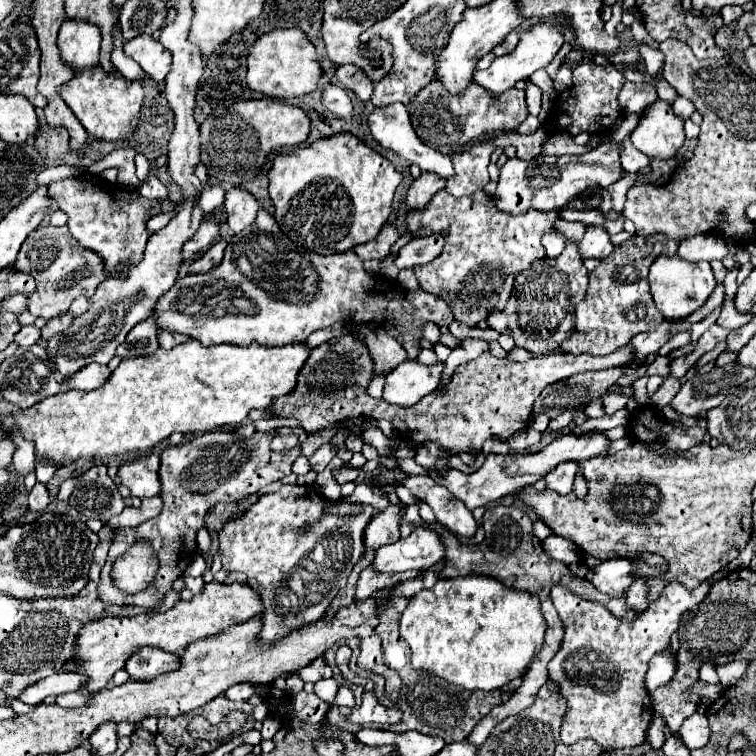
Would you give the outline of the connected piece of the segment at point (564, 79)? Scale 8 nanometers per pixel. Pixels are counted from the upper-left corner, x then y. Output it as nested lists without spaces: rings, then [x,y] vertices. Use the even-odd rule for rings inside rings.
[[[562,64],[557,74],[553,77],[553,85],[558,93],[569,89],[572,85],[571,67],[567,64]]]

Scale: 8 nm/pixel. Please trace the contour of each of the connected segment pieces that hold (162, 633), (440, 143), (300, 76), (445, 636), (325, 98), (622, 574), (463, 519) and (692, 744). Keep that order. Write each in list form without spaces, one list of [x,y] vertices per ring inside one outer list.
[[[208,583],[200,595],[196,595],[192,601],[180,601],[178,607],[172,607],[166,613],[148,611],[140,613],[136,617],[104,617],[98,621],[88,623],[88,627],[80,629],[78,641],[76,641],[76,655],[78,659],[78,673],[86,673],[88,685],[84,691],[94,693],[102,691],[112,675],[124,667],[124,663],[142,647],[158,647],[168,653],[184,653],[184,649],[204,637],[212,637],[220,631],[224,631],[230,625],[244,623],[250,617],[258,615],[262,611],[262,599],[250,585],[240,583]]]
[[[438,79],[428,83],[410,101],[408,113],[416,135],[420,135],[428,147],[434,147],[442,155],[452,155],[456,145],[468,145],[470,141],[478,141],[486,135],[494,137],[498,133],[516,131],[518,125],[528,117],[524,90],[512,88],[500,95],[492,95],[472,81],[464,91],[460,91],[460,95],[452,95]]]
[[[274,29],[256,39],[254,51],[248,55],[248,87],[274,99],[288,99],[312,93],[322,77],[316,47],[302,29]]]
[[[484,575],[438,579],[432,589],[410,599],[400,619],[400,635],[412,651],[414,669],[480,691],[500,689],[522,677],[544,645],[546,627],[538,595],[512,591]]]
[[[324,85],[320,101],[336,117],[342,117],[342,119],[352,117],[352,101],[350,101],[348,93],[342,87],[338,87],[338,85]]]
[[[610,559],[602,561],[596,567],[588,569],[586,579],[598,589],[608,595],[624,595],[628,587],[634,583],[632,563],[626,559]]]
[[[408,475],[402,479],[402,485],[406,485],[412,495],[420,497],[420,501],[428,503],[436,515],[436,521],[448,527],[452,533],[462,537],[472,537],[476,533],[476,521],[470,509],[432,477]]]
[[[694,713],[688,719],[682,721],[680,729],[678,729],[684,745],[688,749],[700,749],[706,745],[706,741],[710,739],[710,729],[708,729],[708,721],[704,713]]]

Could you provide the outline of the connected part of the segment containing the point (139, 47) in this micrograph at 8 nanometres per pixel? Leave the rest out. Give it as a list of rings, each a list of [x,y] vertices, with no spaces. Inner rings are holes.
[[[138,35],[124,43],[124,53],[132,57],[156,83],[162,83],[170,71],[168,49],[156,41],[152,35]]]

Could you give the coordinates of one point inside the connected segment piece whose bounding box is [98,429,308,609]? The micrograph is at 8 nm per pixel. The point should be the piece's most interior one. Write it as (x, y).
(219, 467)

